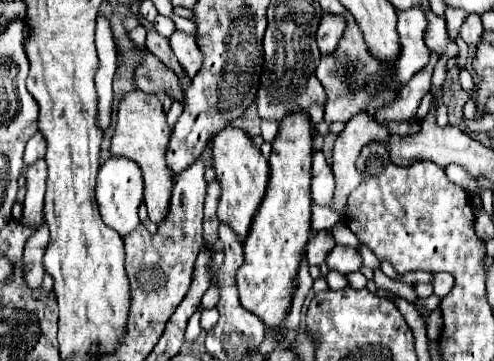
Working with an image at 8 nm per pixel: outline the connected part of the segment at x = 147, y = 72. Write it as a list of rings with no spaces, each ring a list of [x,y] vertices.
[[[147,54],[147,62],[135,70],[135,84],[147,94],[169,94],[179,102],[185,98],[177,74],[173,74],[173,70],[167,70],[167,66],[153,54]]]

